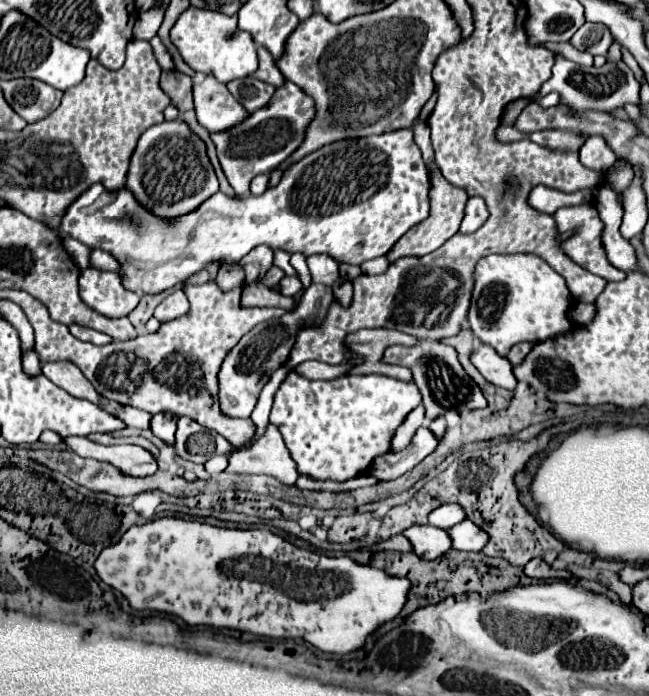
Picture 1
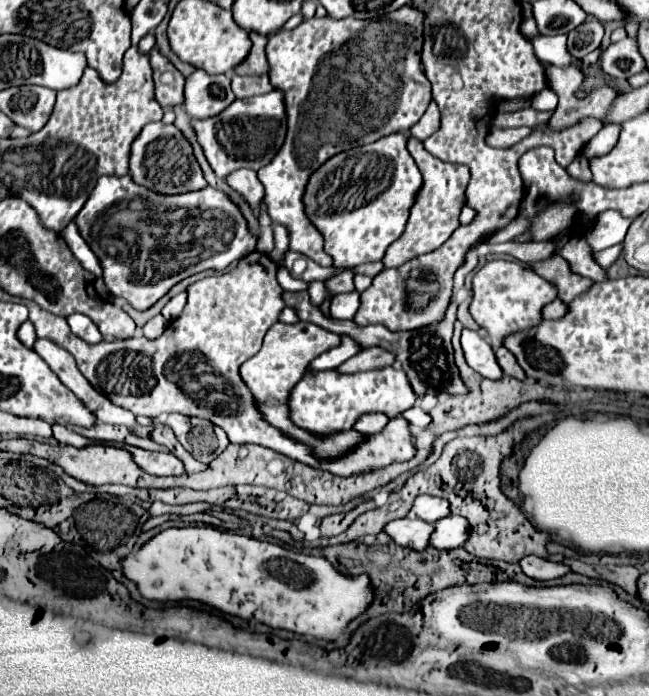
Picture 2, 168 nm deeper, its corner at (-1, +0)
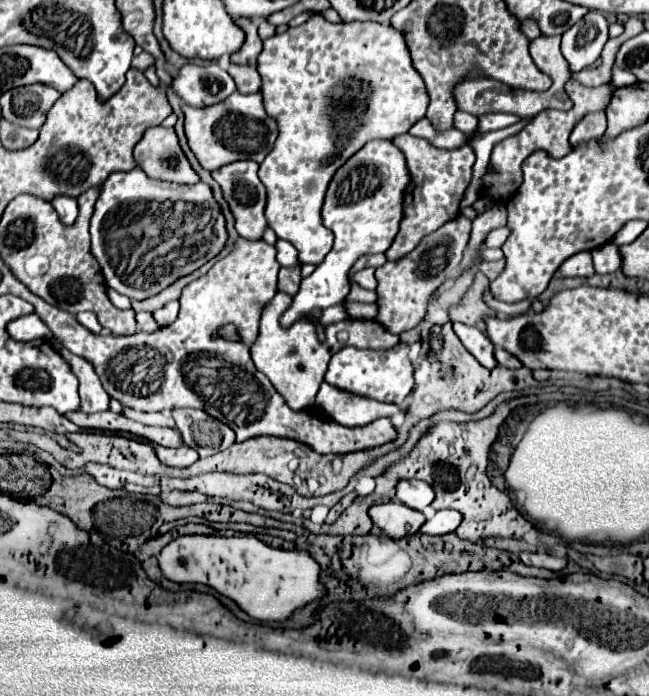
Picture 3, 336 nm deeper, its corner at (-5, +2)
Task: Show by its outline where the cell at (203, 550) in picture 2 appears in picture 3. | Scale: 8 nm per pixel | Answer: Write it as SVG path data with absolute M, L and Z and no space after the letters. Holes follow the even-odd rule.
M199 534L179 536L179 538L171 540L161 550L159 568L167 580L177 582L177 584L185 584L185 582L205 584L205 586L217 590L219 594L231 598L249 616L253 616L257 620L265 620L265 622L289 620L297 610L301 610L303 606L307 606L313 600L319 600L327 594L327 588L319 578L321 566L313 560L313 556L309 552L271 548L251 534L231 536L231 538L227 538L227 536L199 536Z

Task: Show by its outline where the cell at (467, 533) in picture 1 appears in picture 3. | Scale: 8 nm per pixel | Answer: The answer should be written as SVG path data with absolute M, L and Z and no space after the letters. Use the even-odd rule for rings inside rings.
M439 510L439 512L435 512L435 516L431 520L427 520L421 526L421 534L429 534L429 536L451 534L459 528L461 520L463 520L463 514L457 510Z

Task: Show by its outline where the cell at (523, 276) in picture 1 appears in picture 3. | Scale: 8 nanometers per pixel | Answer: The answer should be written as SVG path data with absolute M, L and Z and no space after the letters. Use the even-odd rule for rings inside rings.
M489 288L483 292L483 302L485 302L491 310L495 310L497 318L521 316L521 314L529 312L529 308L531 308L531 300L521 300L521 302L515 302L515 304L501 302L501 300L497 300L497 298L493 298L493 296L491 296L491 290L489 290Z

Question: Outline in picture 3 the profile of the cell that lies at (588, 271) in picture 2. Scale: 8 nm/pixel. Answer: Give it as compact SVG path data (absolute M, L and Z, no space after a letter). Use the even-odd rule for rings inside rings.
M577 252L575 256L569 256L555 272L557 278L563 276L593 276L593 260L591 260L591 252Z

